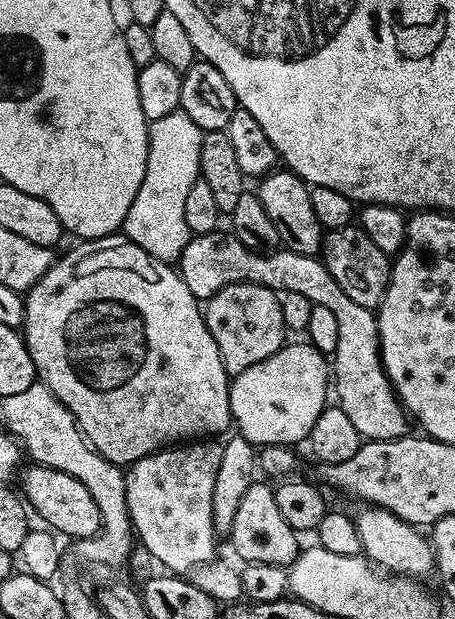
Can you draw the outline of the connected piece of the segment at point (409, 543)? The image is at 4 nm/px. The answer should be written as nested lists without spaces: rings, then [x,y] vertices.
[[[364,505],[359,509],[361,511],[358,513],[355,512],[354,518],[356,520],[363,558],[367,559],[369,563],[375,565],[377,568],[401,577],[425,577],[424,575],[433,574],[436,566],[436,553],[432,549],[429,536],[421,528],[402,521],[394,513],[390,513],[381,507]]]

